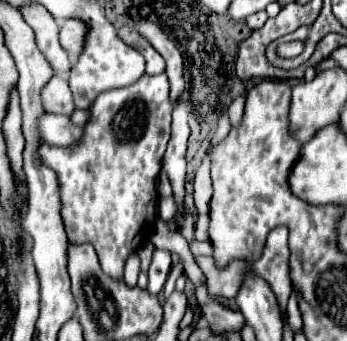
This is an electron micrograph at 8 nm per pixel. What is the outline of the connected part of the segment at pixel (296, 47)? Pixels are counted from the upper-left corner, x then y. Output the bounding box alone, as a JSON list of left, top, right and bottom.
[277,40,305,58]

